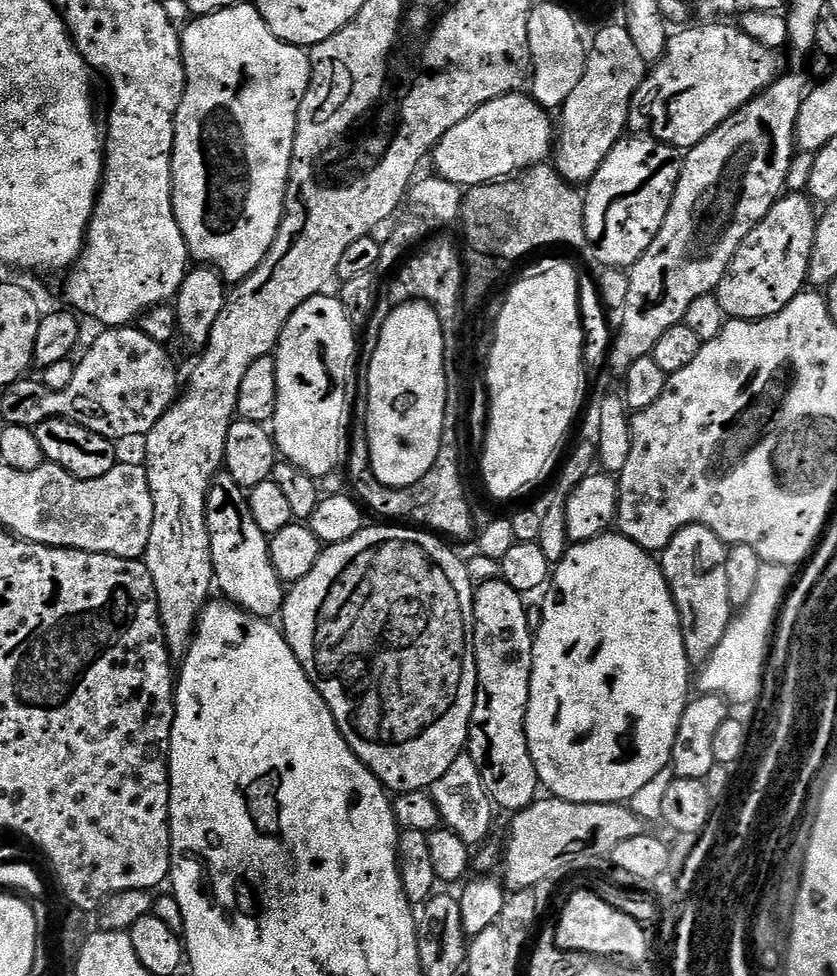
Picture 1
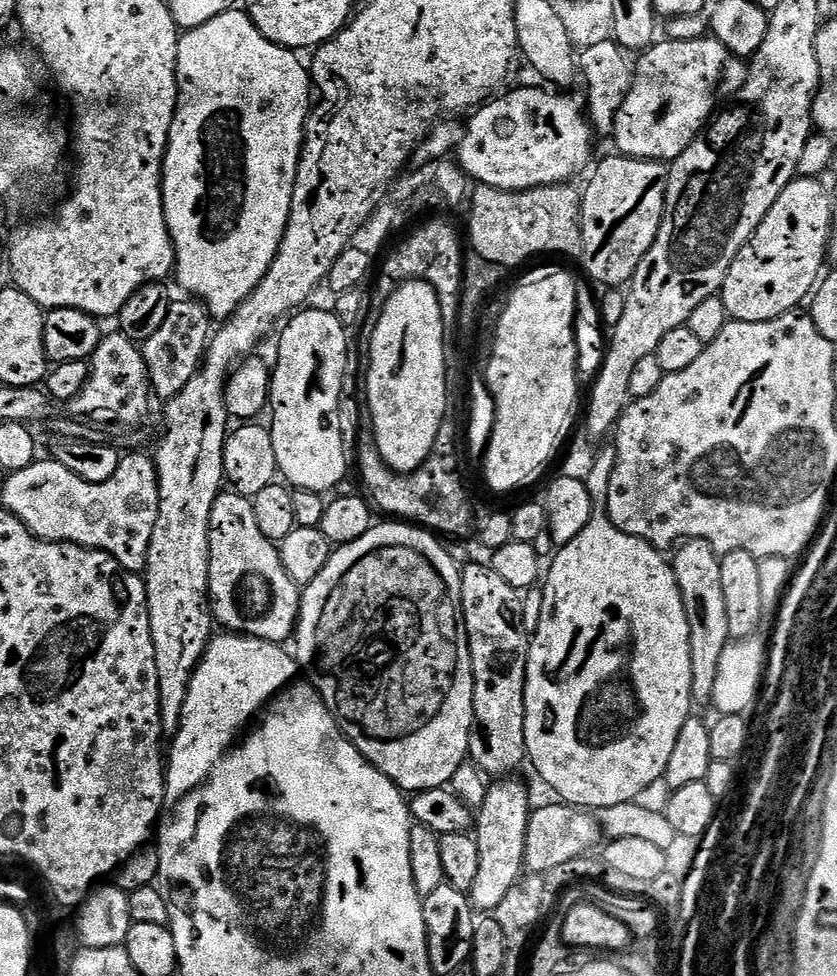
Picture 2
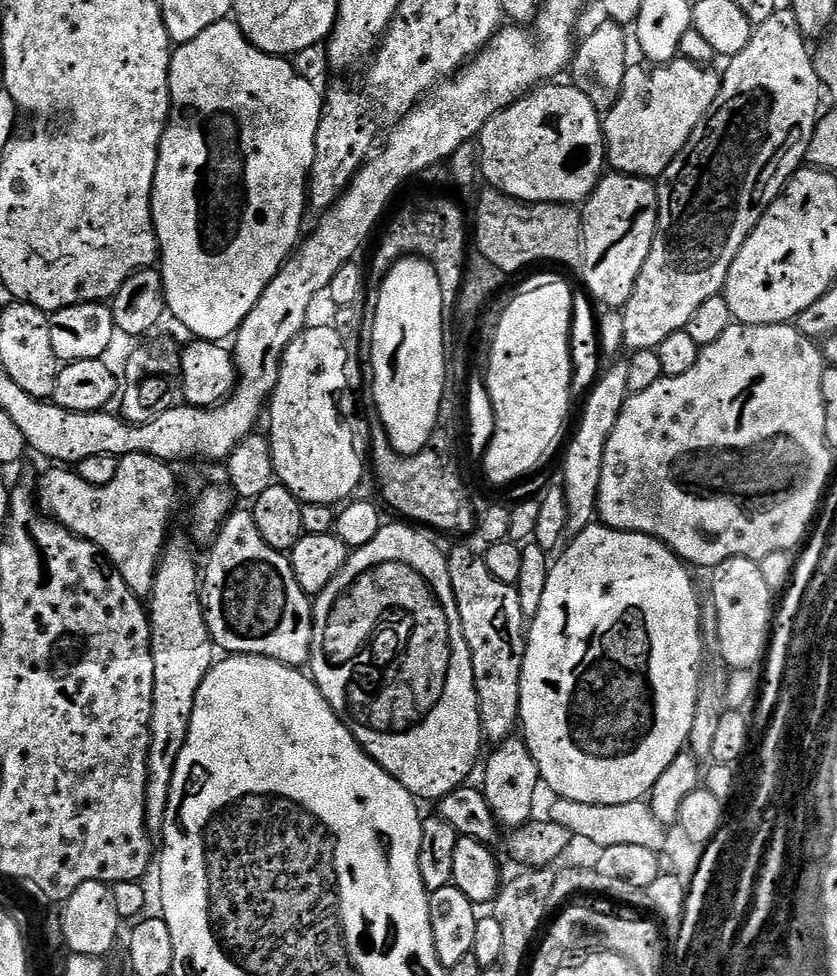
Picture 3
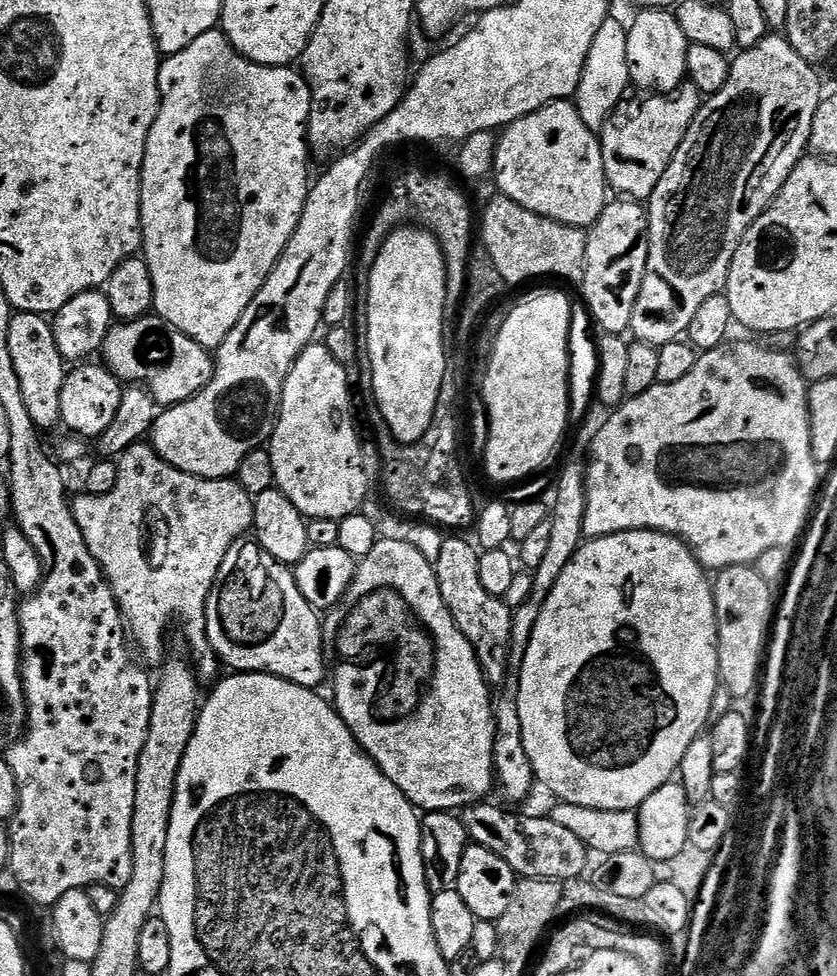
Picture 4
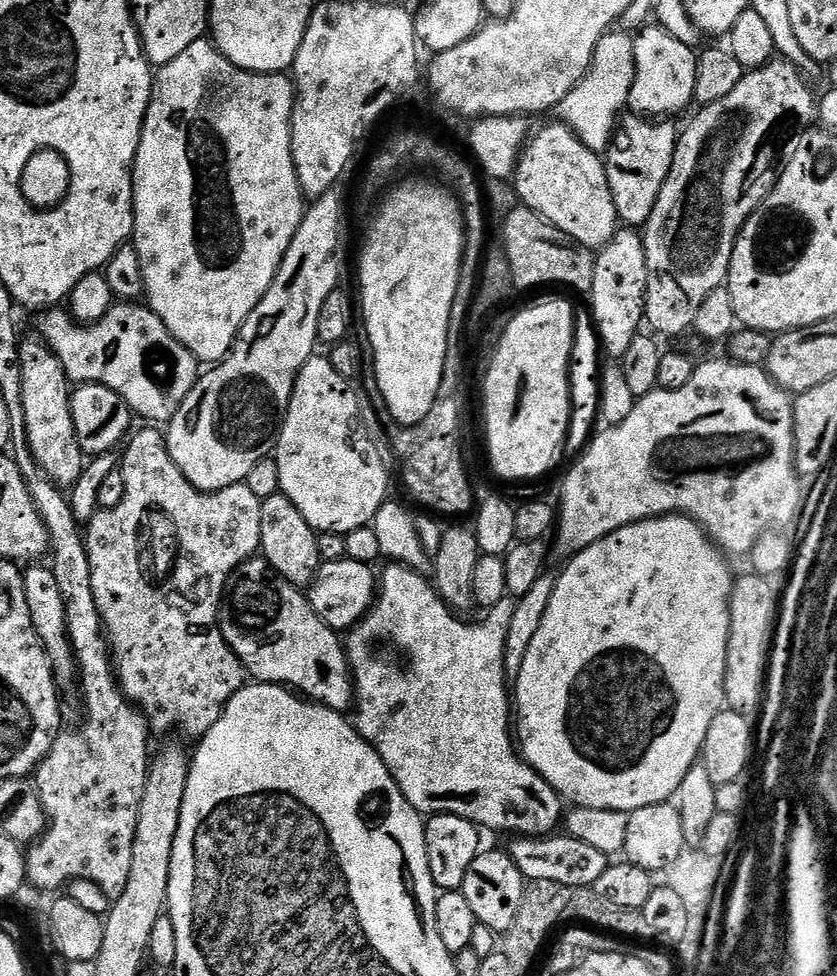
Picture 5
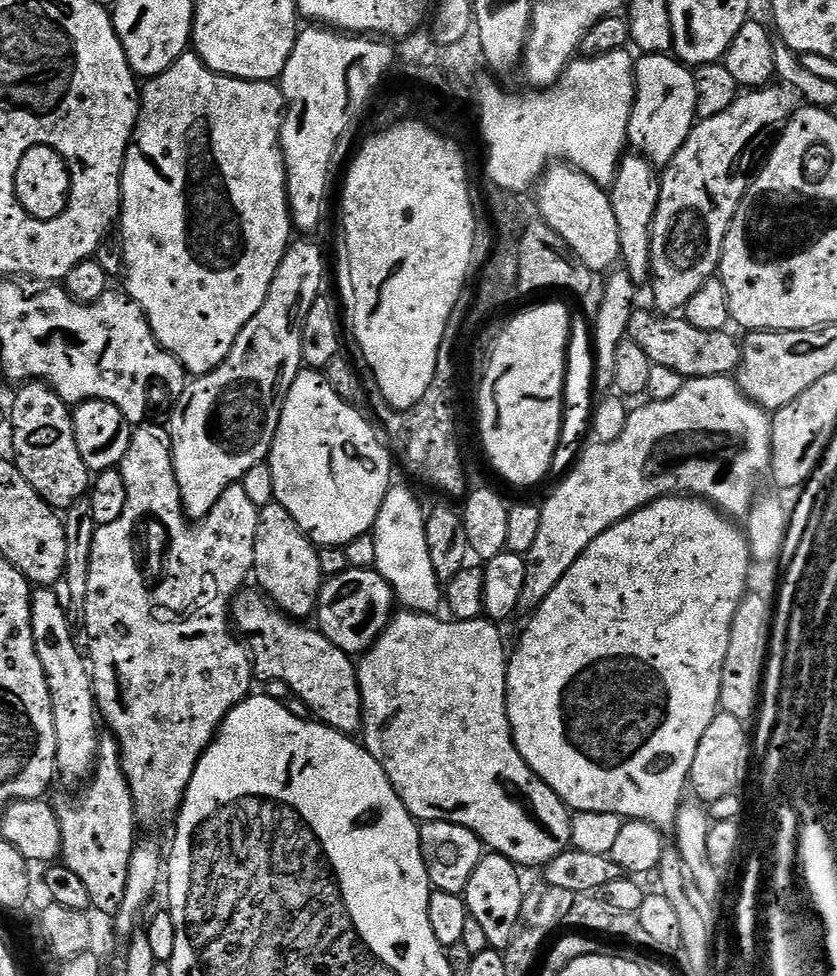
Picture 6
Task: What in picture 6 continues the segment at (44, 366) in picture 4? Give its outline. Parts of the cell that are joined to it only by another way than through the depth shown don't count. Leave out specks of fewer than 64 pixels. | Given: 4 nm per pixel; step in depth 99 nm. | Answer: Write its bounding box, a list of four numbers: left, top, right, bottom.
[11,382,90,509]

